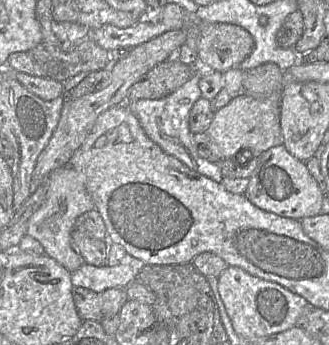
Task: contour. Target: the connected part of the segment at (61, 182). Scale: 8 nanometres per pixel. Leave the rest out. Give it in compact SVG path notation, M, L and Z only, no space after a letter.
M63 166L51 172L46 178L47 192L40 208L28 221L27 234L36 239L44 248L45 254L70 272L83 263L81 255L73 248L71 232L76 219L83 213L94 209L93 201L86 189L84 177L70 166Z

